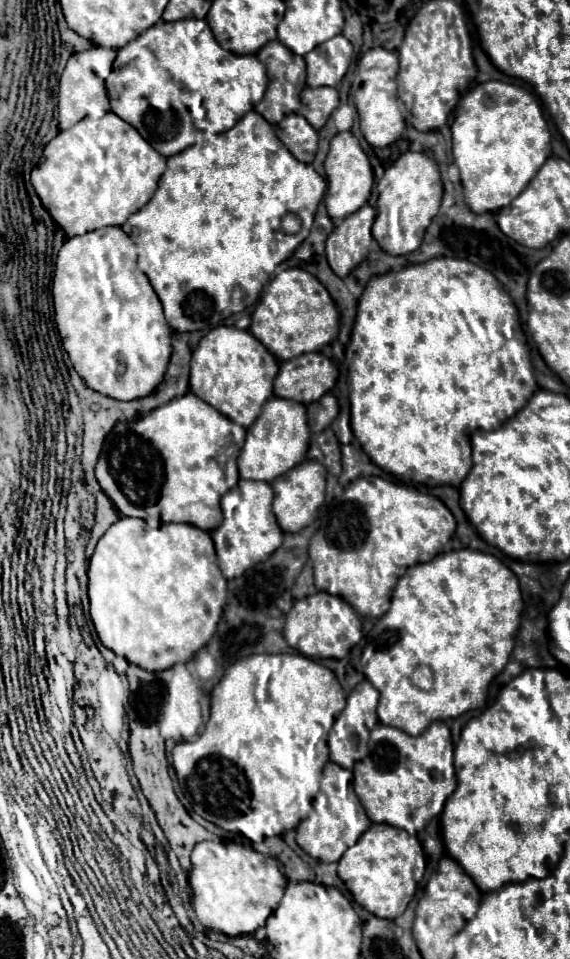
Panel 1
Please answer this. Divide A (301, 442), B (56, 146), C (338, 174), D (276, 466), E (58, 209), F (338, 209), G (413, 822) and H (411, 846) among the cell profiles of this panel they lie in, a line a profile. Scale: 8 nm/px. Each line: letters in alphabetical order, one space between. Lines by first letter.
A D
B E
C F
G
H

